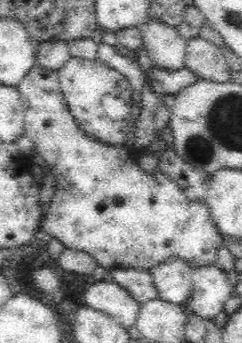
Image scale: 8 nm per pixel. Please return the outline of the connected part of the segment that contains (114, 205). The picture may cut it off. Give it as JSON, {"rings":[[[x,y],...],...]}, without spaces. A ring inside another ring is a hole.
{"rings":[[[37,63],[34,68],[26,74],[26,77],[23,78],[17,89],[20,92],[21,100],[25,105],[24,136],[27,136],[27,138],[30,138],[34,142],[34,146],[36,147],[38,154],[41,155],[45,164],[50,167],[50,171],[53,173],[56,180],[56,187],[52,197],[52,205],[40,224],[42,234],[57,236],[62,244],[68,244],[73,248],[82,248],[83,250],[86,250],[96,258],[97,264],[99,266],[103,266],[103,268],[119,267],[124,269],[149,270],[161,265],[162,262],[173,260],[183,261],[184,263],[187,263],[187,266],[189,266],[190,269],[193,270],[203,269],[217,264],[217,260],[219,260],[219,248],[223,246],[224,243],[221,236],[219,236],[219,232],[215,229],[215,225],[211,224],[207,205],[204,201],[195,202],[190,198],[187,198],[187,195],[183,193],[181,188],[179,188],[171,178],[165,176],[165,173],[161,172],[160,169],[143,170],[136,159],[143,152],[146,152],[148,148],[137,148],[137,151],[133,153],[131,146],[126,146],[125,141],[111,142],[97,138],[94,134],[87,132],[76,121],[74,112],[70,109],[70,106],[64,98],[63,91],[60,87],[58,71],[43,68],[43,66]]]}

